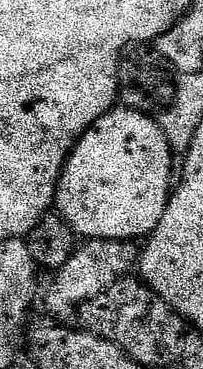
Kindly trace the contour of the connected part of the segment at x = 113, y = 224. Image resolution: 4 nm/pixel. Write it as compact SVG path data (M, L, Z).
M108 110L77 139L76 146L72 148L56 188L54 211L64 218L63 226L73 236L81 235L81 240L84 241L140 238L143 240L152 234L166 209L165 179L167 159L164 154L164 142L161 142L161 137L152 122L143 114L131 115Z

